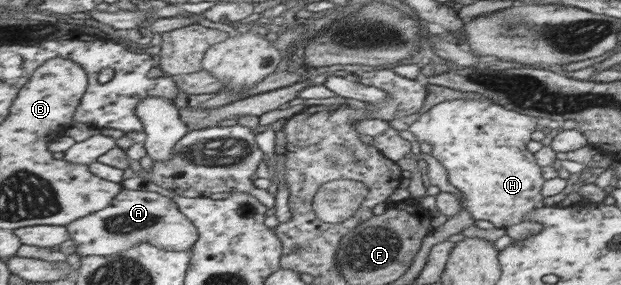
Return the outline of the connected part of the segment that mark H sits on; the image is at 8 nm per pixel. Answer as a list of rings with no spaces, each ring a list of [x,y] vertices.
[[[479,98],[476,100],[453,100],[445,101],[430,107],[428,110],[420,110],[419,118],[413,121],[407,128],[413,135],[414,139],[420,143],[429,143],[431,145],[430,155],[443,165],[448,182],[461,192],[461,199],[465,209],[470,213],[473,221],[483,219],[491,222],[495,228],[505,229],[510,225],[515,225],[524,220],[526,213],[535,208],[543,207],[543,178],[542,166],[537,163],[535,153],[531,153],[531,137],[535,137],[535,129],[539,129],[539,117],[531,117],[529,114],[522,114],[515,110],[505,109],[502,105],[497,105],[490,100]]]

